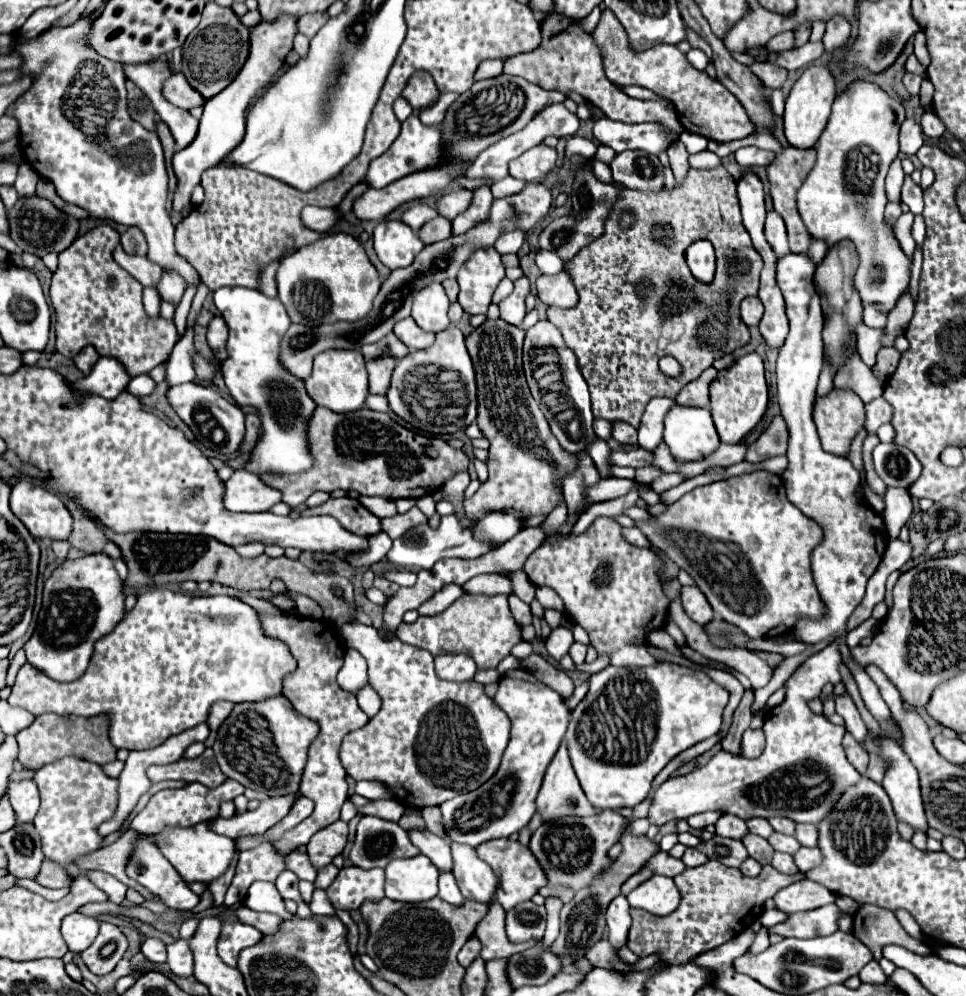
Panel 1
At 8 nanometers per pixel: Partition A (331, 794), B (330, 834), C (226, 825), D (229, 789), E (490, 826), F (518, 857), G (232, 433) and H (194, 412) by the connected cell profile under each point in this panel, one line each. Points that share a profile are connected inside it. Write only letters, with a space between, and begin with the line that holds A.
A
B
C
D
E
F
G H

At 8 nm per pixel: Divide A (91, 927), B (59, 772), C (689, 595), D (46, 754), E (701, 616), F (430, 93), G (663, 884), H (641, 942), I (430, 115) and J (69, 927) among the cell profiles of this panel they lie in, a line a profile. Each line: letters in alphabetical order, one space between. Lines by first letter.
A J
B
C E
D
F
G
H
I

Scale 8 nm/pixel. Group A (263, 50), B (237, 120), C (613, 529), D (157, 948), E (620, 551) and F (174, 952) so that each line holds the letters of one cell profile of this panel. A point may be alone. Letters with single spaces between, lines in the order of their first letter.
A B
C E
D
F

